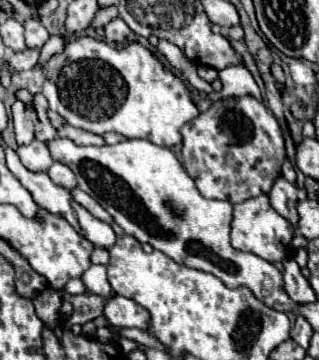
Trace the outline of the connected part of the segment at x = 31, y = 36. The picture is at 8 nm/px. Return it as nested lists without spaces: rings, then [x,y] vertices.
[[[39,20],[25,22],[25,42],[29,48],[41,48],[49,40],[49,32]]]

